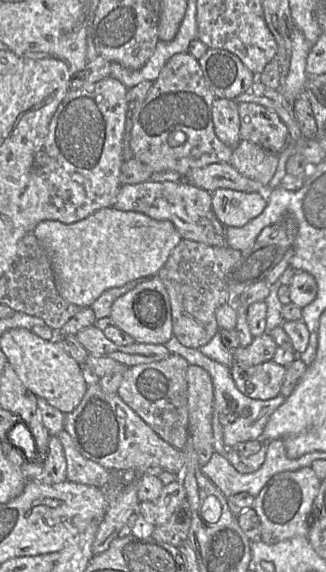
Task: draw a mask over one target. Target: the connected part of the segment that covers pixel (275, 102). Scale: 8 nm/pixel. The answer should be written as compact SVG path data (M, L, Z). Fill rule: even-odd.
M255 81L246 92L233 100L237 104L244 102L256 103L273 110L286 125L292 142L296 143L303 137L292 105L289 104L279 90L269 89L261 82Z

